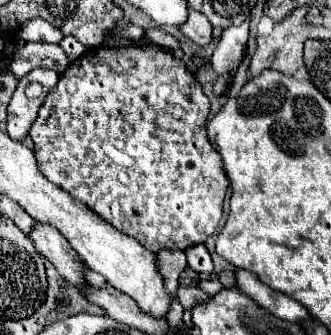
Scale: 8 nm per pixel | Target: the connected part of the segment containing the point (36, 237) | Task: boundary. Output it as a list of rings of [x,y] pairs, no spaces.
[[[37,222],[31,232],[31,240],[35,242],[39,254],[43,254],[69,284],[75,284],[79,292],[83,292],[87,266],[75,258],[75,250],[71,250],[71,244],[61,236],[61,232],[49,224]]]

